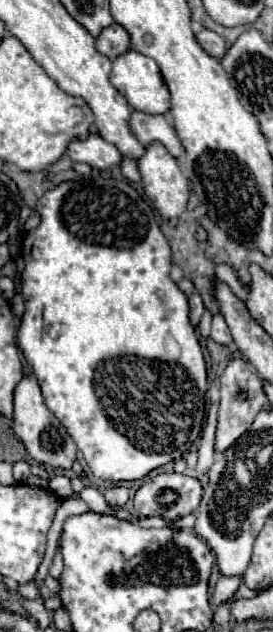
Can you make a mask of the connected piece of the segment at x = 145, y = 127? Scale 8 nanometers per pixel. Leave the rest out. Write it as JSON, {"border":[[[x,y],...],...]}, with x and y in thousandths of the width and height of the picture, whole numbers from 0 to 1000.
{"border":[[[495,176],[473,188],[473,198],[480,198],[480,207],[495,210],[495,217],[524,229],[575,223],[575,226],[597,226],[641,252],[663,252],[678,245],[663,220],[648,217],[641,204],[612,195],[612,188],[597,182],[531,182],[531,179]]]}

